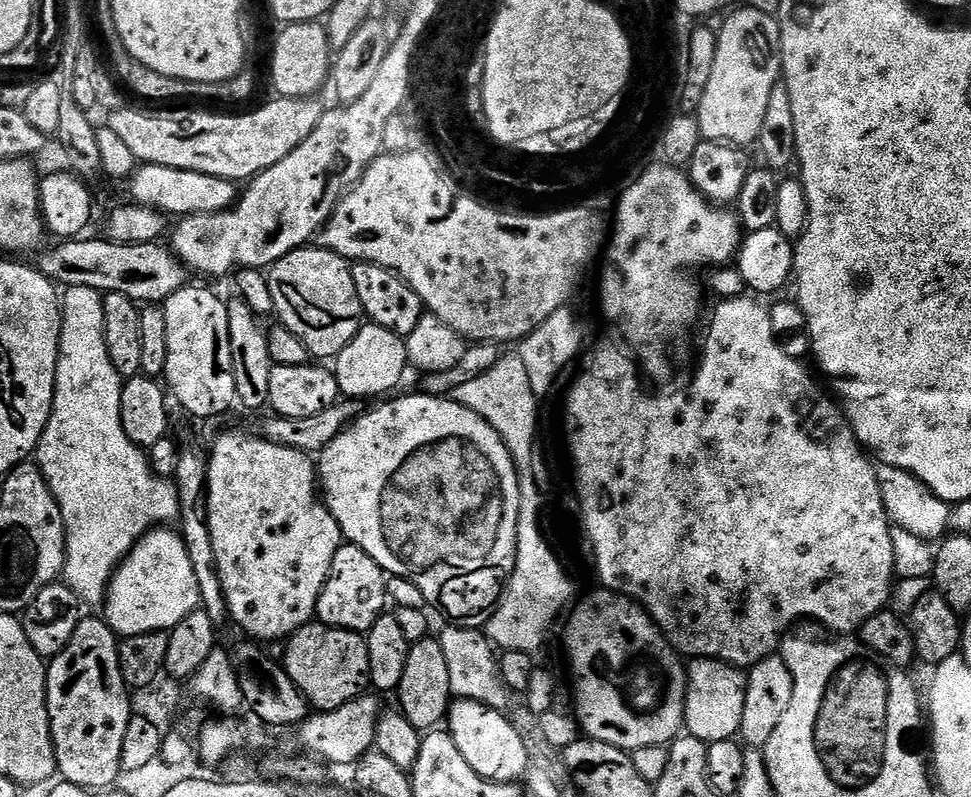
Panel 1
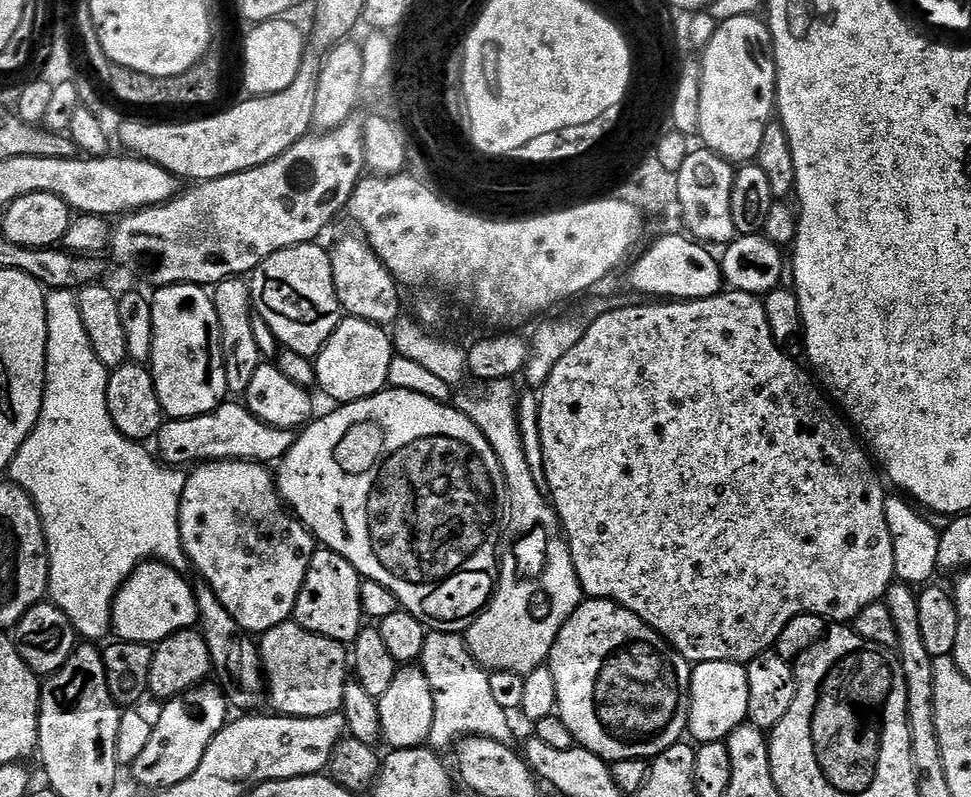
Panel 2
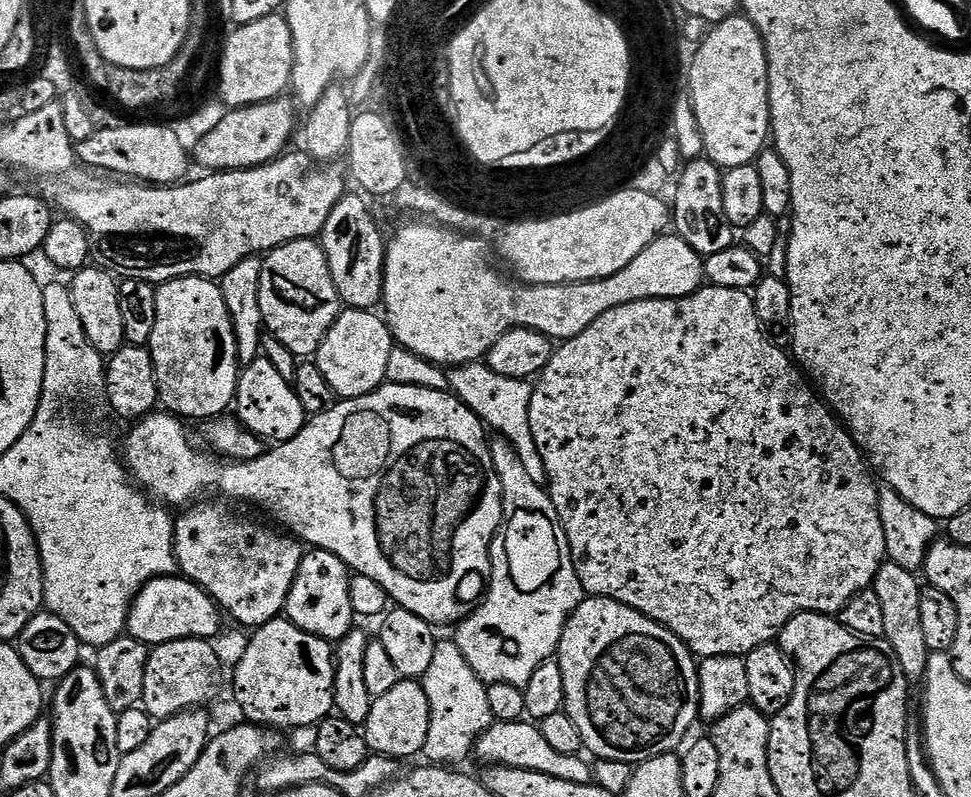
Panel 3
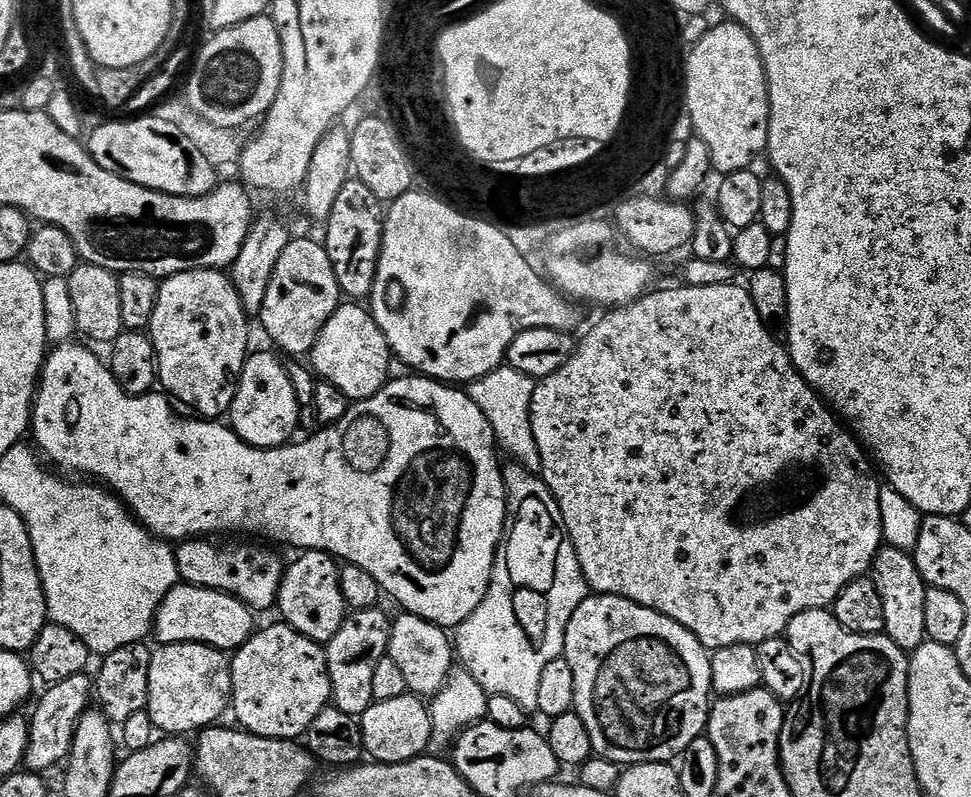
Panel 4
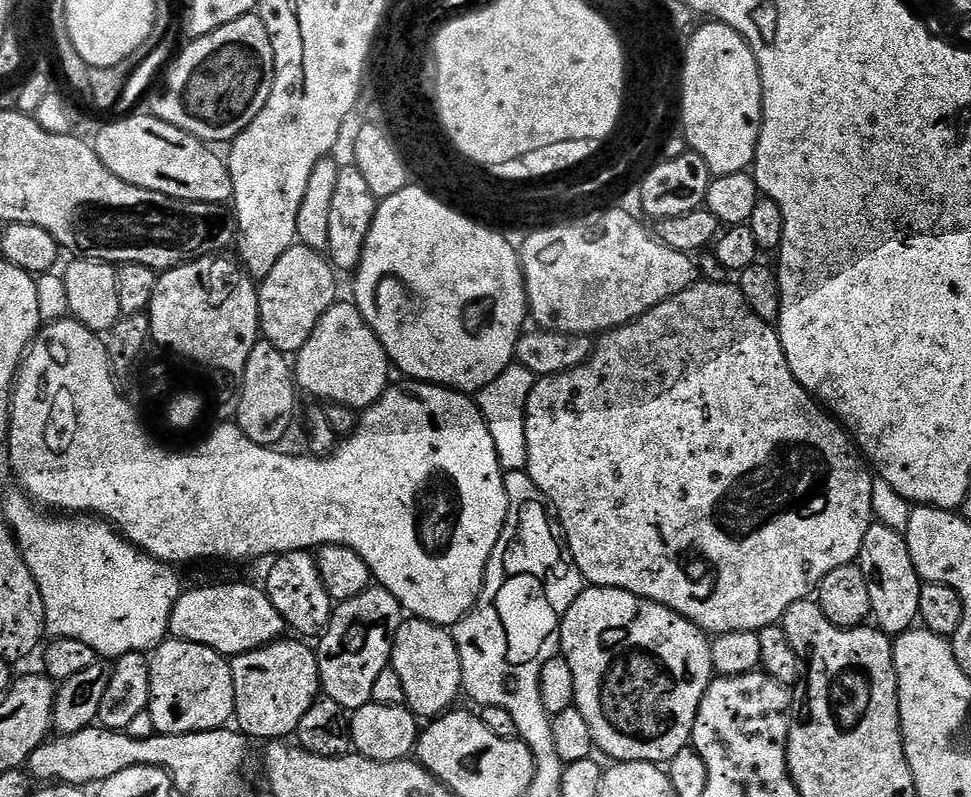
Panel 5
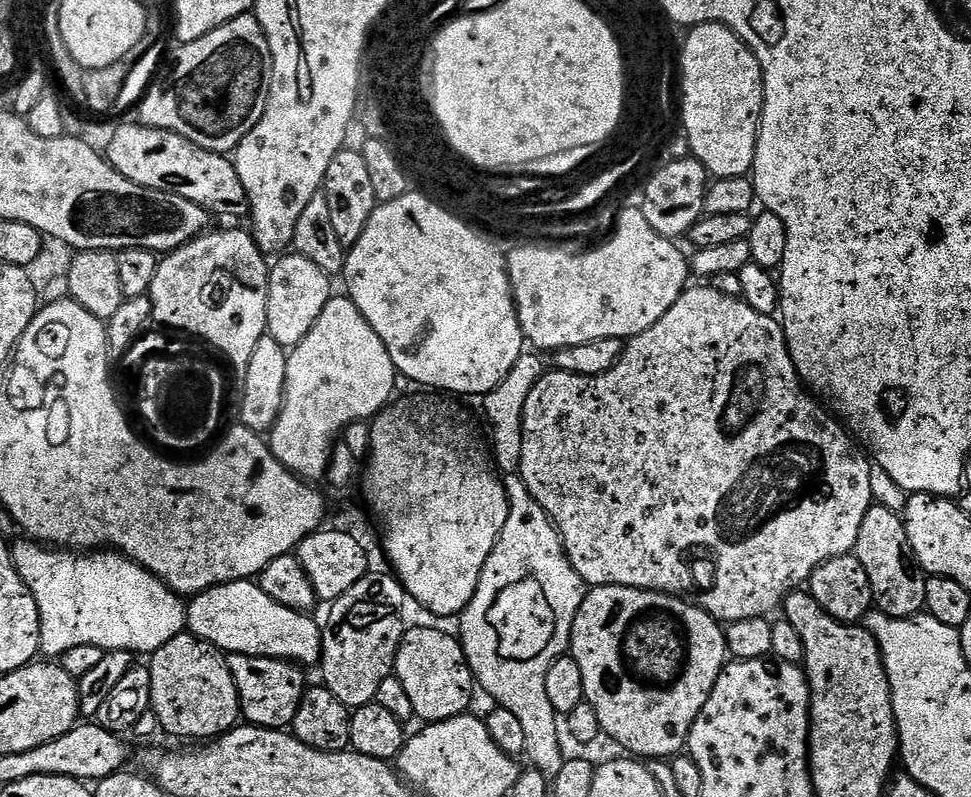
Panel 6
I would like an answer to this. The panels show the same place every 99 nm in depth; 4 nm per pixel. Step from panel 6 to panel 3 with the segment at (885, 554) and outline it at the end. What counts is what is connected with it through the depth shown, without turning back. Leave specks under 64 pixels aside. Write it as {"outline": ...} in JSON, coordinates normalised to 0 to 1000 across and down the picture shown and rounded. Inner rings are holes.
{"outline":[[[911,705],[904,715],[900,734],[910,767],[912,790],[909,802],[913,803],[917,816],[921,816],[925,836],[929,836],[929,846],[933,846],[936,856],[951,854],[958,822],[950,792],[950,769],[945,765],[950,733],[943,726],[945,726],[944,719]]]}

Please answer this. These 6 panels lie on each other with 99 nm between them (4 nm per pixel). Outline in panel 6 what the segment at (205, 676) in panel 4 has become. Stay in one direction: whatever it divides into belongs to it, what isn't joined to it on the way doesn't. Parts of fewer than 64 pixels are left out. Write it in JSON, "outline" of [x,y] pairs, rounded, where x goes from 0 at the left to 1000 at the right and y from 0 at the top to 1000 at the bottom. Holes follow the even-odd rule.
{"outline":[[[186,795],[175,801],[171,811],[156,819],[154,828],[154,892],[163,901],[170,920],[173,917],[177,923],[195,923],[198,931],[210,931],[244,912],[248,902],[245,866],[232,824],[217,808],[200,797]]]}

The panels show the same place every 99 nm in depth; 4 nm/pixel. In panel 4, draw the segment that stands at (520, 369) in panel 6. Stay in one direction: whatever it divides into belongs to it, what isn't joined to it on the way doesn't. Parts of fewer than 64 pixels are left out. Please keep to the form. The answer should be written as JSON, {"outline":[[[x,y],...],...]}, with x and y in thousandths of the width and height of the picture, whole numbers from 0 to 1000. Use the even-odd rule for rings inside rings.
{"outline":[[[516,459],[510,462],[505,469],[487,477],[481,483],[480,491],[488,504],[488,509],[492,509],[496,519],[501,519],[501,529],[505,529],[509,540],[512,558],[518,566],[520,562],[527,571],[524,573],[530,581],[537,582],[545,592],[555,593],[556,571],[554,560],[550,555],[550,540],[548,538],[548,501],[552,484],[553,478],[547,472],[538,469],[528,462]]]}

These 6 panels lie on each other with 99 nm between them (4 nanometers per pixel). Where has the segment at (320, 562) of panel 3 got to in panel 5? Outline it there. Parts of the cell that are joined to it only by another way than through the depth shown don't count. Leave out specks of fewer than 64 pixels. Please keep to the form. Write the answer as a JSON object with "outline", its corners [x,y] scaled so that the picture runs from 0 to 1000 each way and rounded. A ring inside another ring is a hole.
{"outline":[[[320,691],[290,693],[279,704],[280,714],[276,718],[274,742],[282,765],[290,770],[294,784],[301,788],[306,799],[329,801],[333,798],[342,774],[344,755],[334,734],[332,720],[325,709],[324,696]]]}

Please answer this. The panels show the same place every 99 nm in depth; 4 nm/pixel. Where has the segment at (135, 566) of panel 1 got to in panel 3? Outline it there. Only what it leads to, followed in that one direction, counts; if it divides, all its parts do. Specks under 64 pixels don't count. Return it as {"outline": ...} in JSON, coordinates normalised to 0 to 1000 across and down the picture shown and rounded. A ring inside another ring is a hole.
{"outline":[[[185,720],[164,723],[143,745],[132,772],[131,797],[146,807],[160,811],[170,808],[176,803],[213,803],[227,793],[228,764],[221,753],[197,728]]]}

